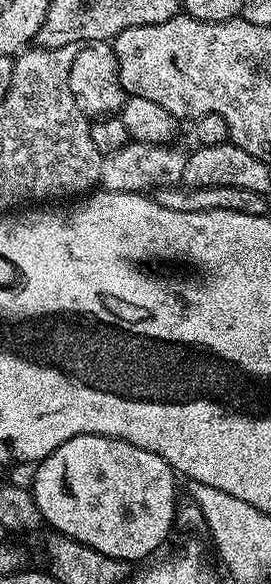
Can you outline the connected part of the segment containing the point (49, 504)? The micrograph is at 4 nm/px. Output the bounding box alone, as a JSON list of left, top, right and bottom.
[30,433,178,563]

